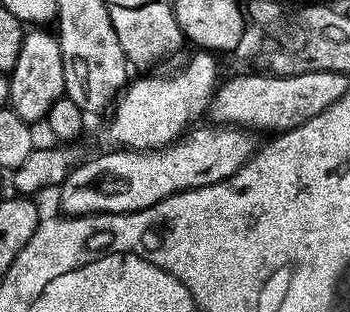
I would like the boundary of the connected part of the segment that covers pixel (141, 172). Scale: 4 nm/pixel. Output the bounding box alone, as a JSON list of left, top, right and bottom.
[62,128,256,211]

